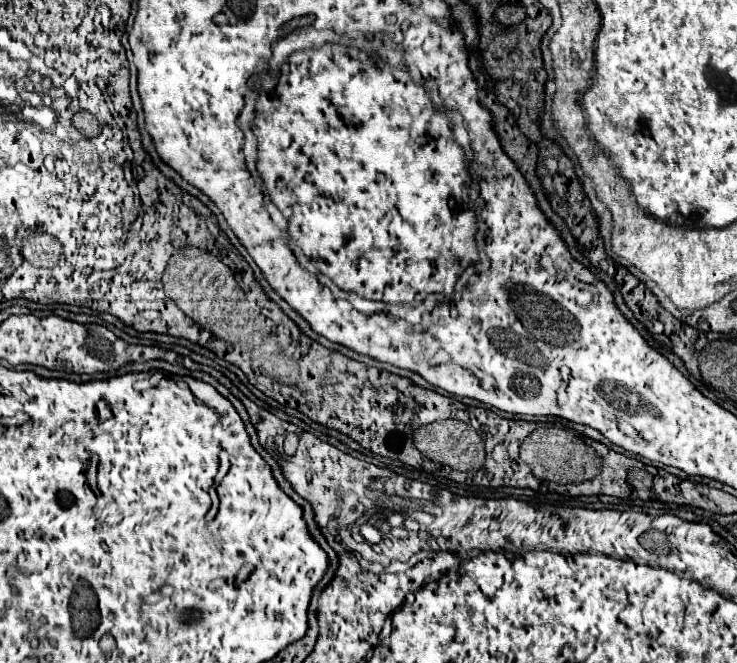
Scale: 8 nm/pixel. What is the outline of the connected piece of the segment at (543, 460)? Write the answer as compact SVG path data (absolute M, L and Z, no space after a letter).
M540 427L532 431L520 447L520 459L538 479L550 483L582 483L594 479L602 471L602 457L586 445L582 437L558 427Z

